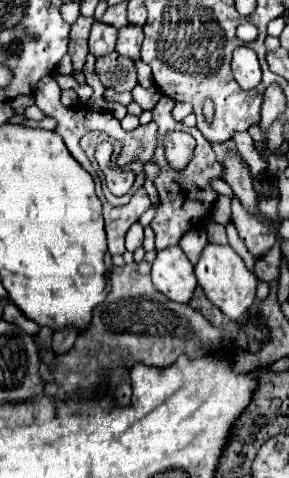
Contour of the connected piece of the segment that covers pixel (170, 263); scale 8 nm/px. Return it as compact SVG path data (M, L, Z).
M168 246L156 254L152 264L152 282L154 288L170 300L186 304L196 288L194 266L178 246Z

